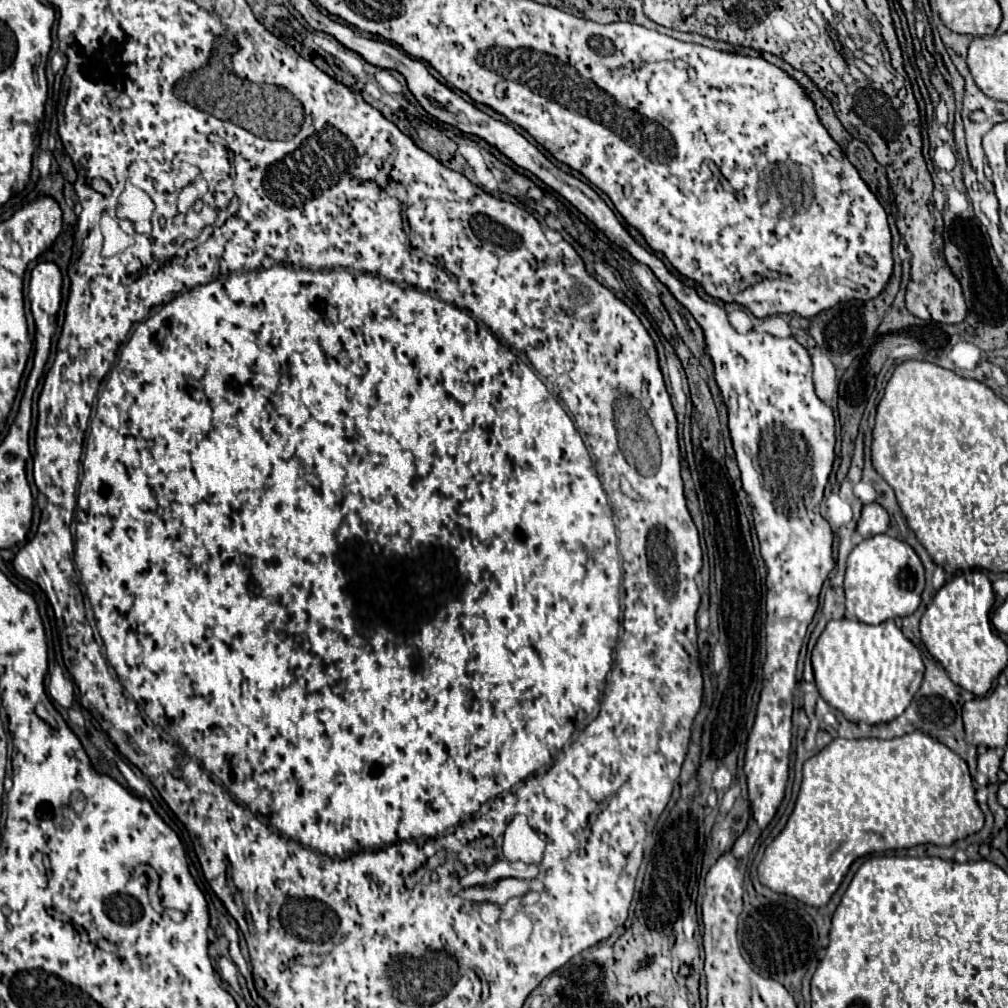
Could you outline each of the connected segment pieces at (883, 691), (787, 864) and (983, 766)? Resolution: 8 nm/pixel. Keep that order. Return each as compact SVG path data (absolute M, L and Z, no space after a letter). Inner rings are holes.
M847 618L829 620L811 652L811 660L813 660L815 682L821 696L833 708L841 710L849 722L865 722L865 724L891 722L897 716L901 716L909 706L913 694L919 690L925 672L919 650L903 636L903 632L895 626L893 620L887 620L877 626L869 626L859 620L847 620Z
M911 732L911 734L905 734L901 738L893 738L893 740L877 740L877 738L847 740L847 738L835 738L821 752L817 752L813 758L809 758L803 764L803 782L801 782L801 790L799 790L795 808L793 808L785 828L781 830L781 834L767 846L767 850L763 854L763 860L759 864L759 882L763 886L771 888L773 892L787 894L791 898L801 900L807 906L819 908L819 906L825 906L829 902L829 898L839 888L839 884L841 884L843 876L847 874L849 866L853 864L853 860L863 856L863 854L875 854L875 852L885 852L885 850L895 850L895 848L911 848L911 846L927 844L927 842L929 844L937 844L937 846L951 846L955 840L961 840L967 834L973 834L973 832L977 832L981 828L983 828L983 812L979 810L977 800L975 800L973 780L969 776L967 762L961 760L945 744L933 740L931 736L927 736L923 732Z
M987 750L985 754L979 756L977 764L977 784L979 786L989 786L997 784L997 770L1001 764L1001 754L997 750Z

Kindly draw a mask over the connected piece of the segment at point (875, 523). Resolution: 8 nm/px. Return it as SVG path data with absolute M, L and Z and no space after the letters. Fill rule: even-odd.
M865 504L861 518L857 522L857 532L863 538L871 538L875 534L883 534L889 528L889 514L879 504Z

